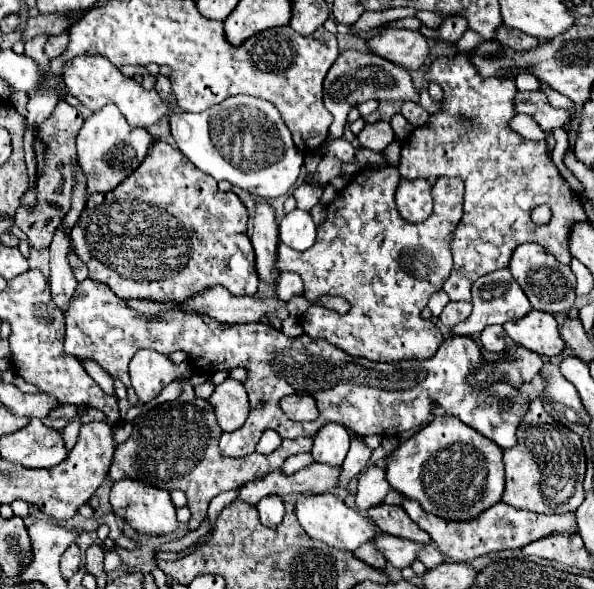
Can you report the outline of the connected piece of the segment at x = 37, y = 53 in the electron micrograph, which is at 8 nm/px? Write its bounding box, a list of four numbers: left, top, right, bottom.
[26,34,48,68]

